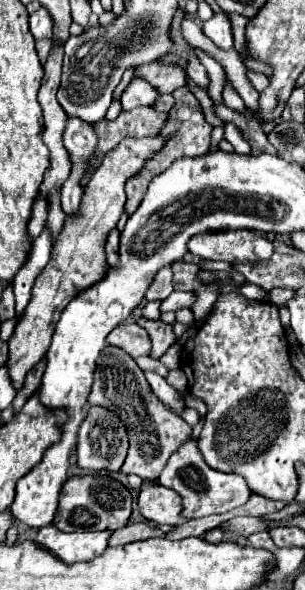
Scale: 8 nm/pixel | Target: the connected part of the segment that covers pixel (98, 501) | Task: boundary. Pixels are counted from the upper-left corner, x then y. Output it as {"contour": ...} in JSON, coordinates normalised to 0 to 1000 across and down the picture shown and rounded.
{"contour":[[[279,803],[233,807],[200,827],[180,895],[200,902],[311,902],[311,898],[384,898],[403,895],[430,875],[430,837],[423,831],[370,814],[357,803]]]}

